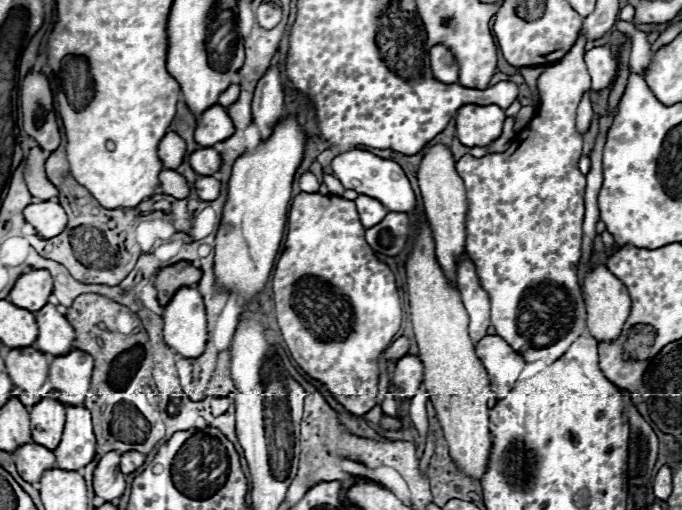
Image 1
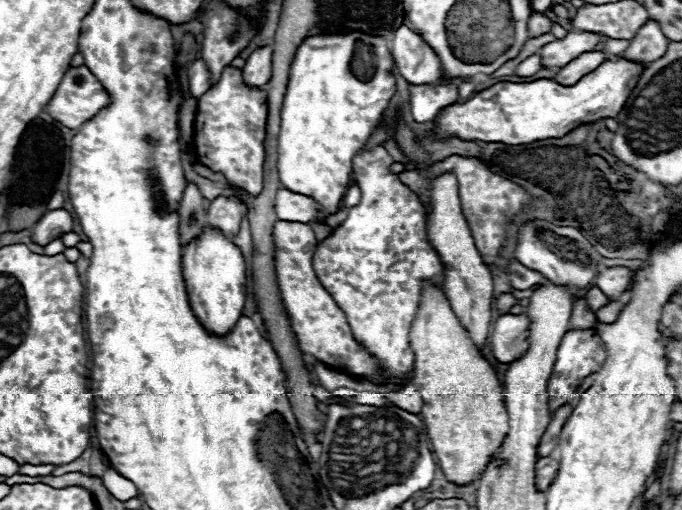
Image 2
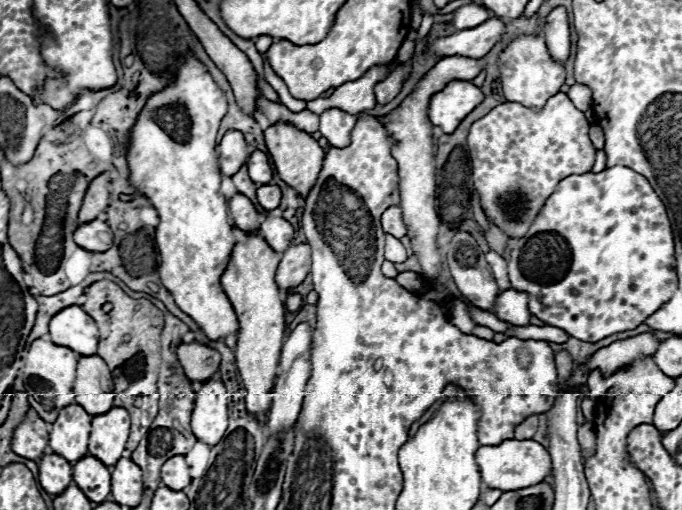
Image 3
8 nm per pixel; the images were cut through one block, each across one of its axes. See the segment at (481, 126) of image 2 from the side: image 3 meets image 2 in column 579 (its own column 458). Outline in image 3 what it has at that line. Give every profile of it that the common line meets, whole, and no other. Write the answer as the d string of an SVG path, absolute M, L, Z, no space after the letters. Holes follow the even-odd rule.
M448 82L444 90L436 92L430 100L430 120L444 134L452 134L458 124L484 102L484 94L472 82Z

